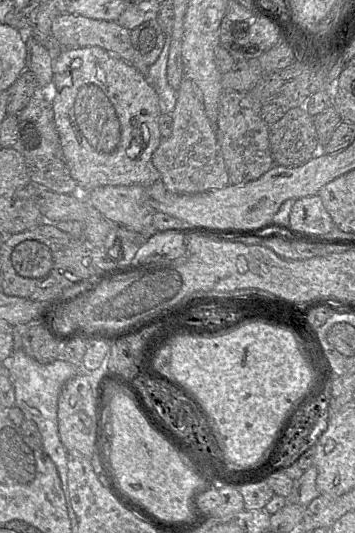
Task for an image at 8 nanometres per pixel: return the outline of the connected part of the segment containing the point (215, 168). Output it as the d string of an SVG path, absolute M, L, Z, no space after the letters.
M187 77L177 90L177 103L171 116L172 134L162 138L152 154L152 163L160 173L166 190L175 194L196 194L226 187L229 176L217 140L216 124L205 112L201 90Z

